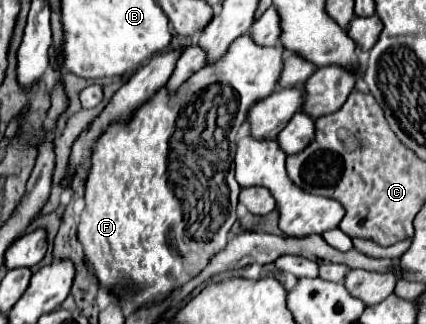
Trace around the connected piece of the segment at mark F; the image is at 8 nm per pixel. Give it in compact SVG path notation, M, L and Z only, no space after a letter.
M244 34L230 44L222 60L206 64L176 92L160 88L134 110L132 120L108 124L94 142L78 240L96 278L106 284L110 292L116 292L120 300L132 300L138 306L164 300L174 288L198 276L208 260L226 246L228 232L236 222L240 194L240 186L234 180L234 152L230 162L230 142L226 134L236 134L246 122L254 102L270 96L278 88L282 54L282 46L262 48Z

